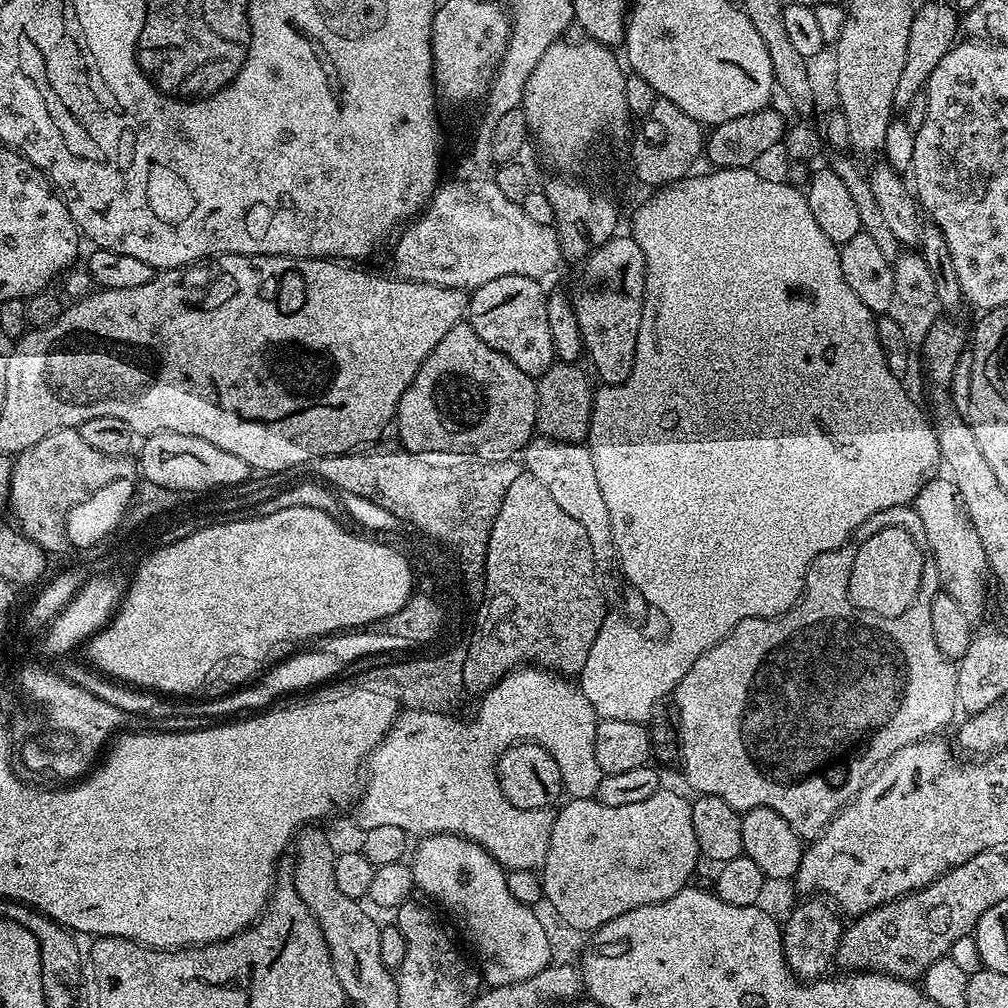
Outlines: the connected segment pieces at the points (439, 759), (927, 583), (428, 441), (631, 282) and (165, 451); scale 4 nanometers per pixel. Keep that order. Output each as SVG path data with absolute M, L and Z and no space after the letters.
M521 666L507 672L494 687L488 689L487 692L479 697L480 705L476 708L476 717L473 720L459 720L456 716L448 716L450 714L447 711L408 710L403 714L397 715L396 723L392 725L392 729L384 735L384 740L373 750L372 755L366 761L366 779L363 781L362 791L354 808L357 826L360 827L360 830L367 830L374 826L398 826L412 838L431 836L433 832L454 832L457 836L464 836L468 840L473 840L478 846L482 846L505 870L543 869L546 850L550 846L550 830L552 829L552 816L549 809L515 808L502 794L500 783L496 777L496 764L500 760L500 755L512 744L535 742L550 753L555 762L558 763L559 773L562 774L564 791L571 799L588 800L595 797L603 776L597 755L594 753L594 738L597 736L599 719L596 711L590 706L590 702L586 702L586 698L580 692L579 687L573 681L571 684L568 680L571 679L565 678L559 671L549 670L544 666Z
M849 542L842 545L841 548L834 550L826 550L826 554L818 554L818 558L814 558L814 562L810 562L808 573L806 574L806 582L804 583L804 592L800 595L800 601L790 610L786 610L780 616L771 618L761 618L755 622L751 620L743 620L738 622L738 626L734 626L734 630L730 630L730 634L726 634L726 638L722 638L722 642L718 642L718 646L714 646L710 651L704 652L694 662L694 666L690 666L690 670L686 670L686 674L682 678L682 682L678 682L675 692L672 693L671 703L676 703L676 732L674 728L674 740L680 743L680 764L684 767L684 776L688 779L688 784L693 788L693 793L701 796L717 796L722 798L722 802L726 802L738 813L749 812L752 808L769 808L770 810L778 810L778 814L782 814L782 818L786 818L790 822L792 829L802 838L815 838L823 832L824 828L832 821L832 817L848 803L852 797L860 793L860 789L864 787L866 781L871 777L872 773L890 758L890 754L894 754L898 750L902 750L902 746L913 744L919 740L926 740L935 737L948 723L952 720L952 715L958 712L956 703L956 664L946 658L946 654L942 654L942 650L938 650L938 642L934 642L934 630L930 627L930 606L937 592L941 591L940 571L934 563L929 563L921 574L920 588L913 599L912 605L897 617L878 617L866 610L856 608L854 602L848 597L848 587L850 586L851 563L854 562L854 556L857 545Z
M458 323L449 330L446 338L442 338L442 342L438 342L438 346L434 346L414 382L398 402L394 429L400 435L399 443L412 452L466 452L480 460L515 457L537 431L536 383L533 377L518 370L510 358L486 346L468 323Z
M617 234L611 240L607 240L602 246L598 246L598 250L594 250L579 265L580 277L576 280L576 285L570 288L572 297L572 305L574 306L574 314L578 314L578 326L582 330L582 338L584 339L584 351L587 359L592 359L592 364L596 367L596 372L600 375L599 383L605 384L621 384L626 382L626 378L630 378L630 370L634 370L634 350L638 346L638 330L642 326L642 306L644 305L644 287L646 286L646 262L642 258L642 250L638 246L638 242L632 239L628 234Z
M159 432L147 437L140 448L140 464L138 460L138 472L141 472L143 479L150 484L166 486L178 494L192 492L188 494L203 494L218 488L235 489L236 484L240 484L250 475L248 463L238 454L230 454L226 450L218 450L218 446L205 442L203 438L190 438L186 434L170 434L169 432Z

